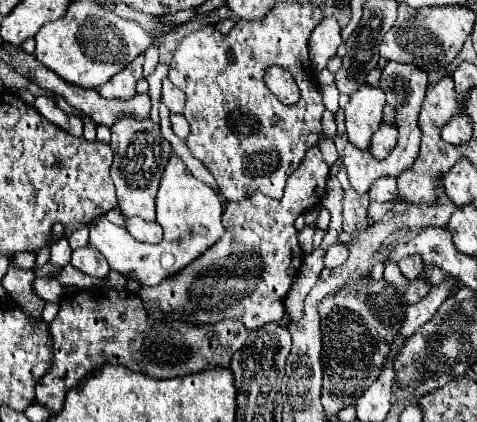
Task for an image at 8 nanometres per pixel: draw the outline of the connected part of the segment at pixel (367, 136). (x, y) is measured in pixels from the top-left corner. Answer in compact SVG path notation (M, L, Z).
M362 85L356 93L350 95L346 105L346 131L348 141L358 149L368 149L372 135L382 123L382 109L386 105L384 91L372 85Z

